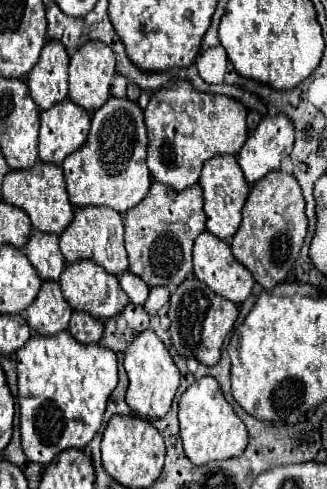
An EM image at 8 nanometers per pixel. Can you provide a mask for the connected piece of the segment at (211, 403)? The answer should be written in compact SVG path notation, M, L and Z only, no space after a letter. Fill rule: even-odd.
M213 376L195 380L179 398L179 436L185 456L193 464L207 464L213 460L227 460L239 456L247 446L247 430L231 404L223 398L221 388Z

